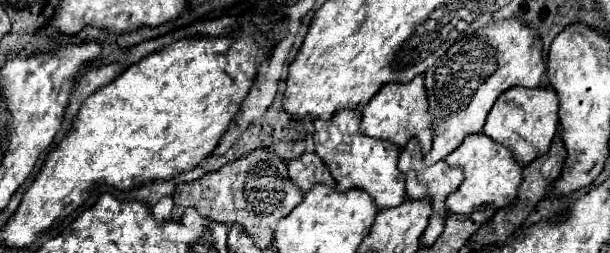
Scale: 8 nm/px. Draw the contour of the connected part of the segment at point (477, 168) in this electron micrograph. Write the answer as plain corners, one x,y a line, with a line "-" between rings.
482,133
468,135
464,143
456,151
452,151
452,155
448,155
444,161
464,171
462,185
454,193
450,193
446,199
446,207
450,213
466,215
484,205
492,209
502,209
516,199
516,189
522,183
522,165
516,163
516,159
506,147
502,147
500,143
494,143
486,135

